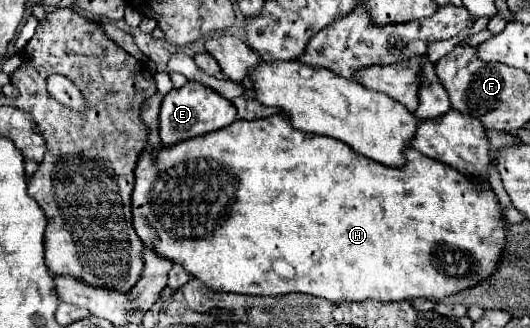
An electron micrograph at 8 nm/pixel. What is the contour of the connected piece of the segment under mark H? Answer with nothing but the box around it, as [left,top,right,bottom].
[133,114,507,302]

